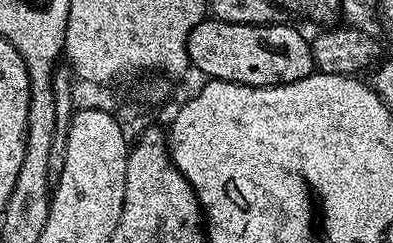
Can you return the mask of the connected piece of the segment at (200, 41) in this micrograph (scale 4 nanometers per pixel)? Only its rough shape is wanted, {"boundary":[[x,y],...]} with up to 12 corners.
{"boundary":[[206,17],[187,51],[207,78],[278,87],[315,72],[293,24]]}

